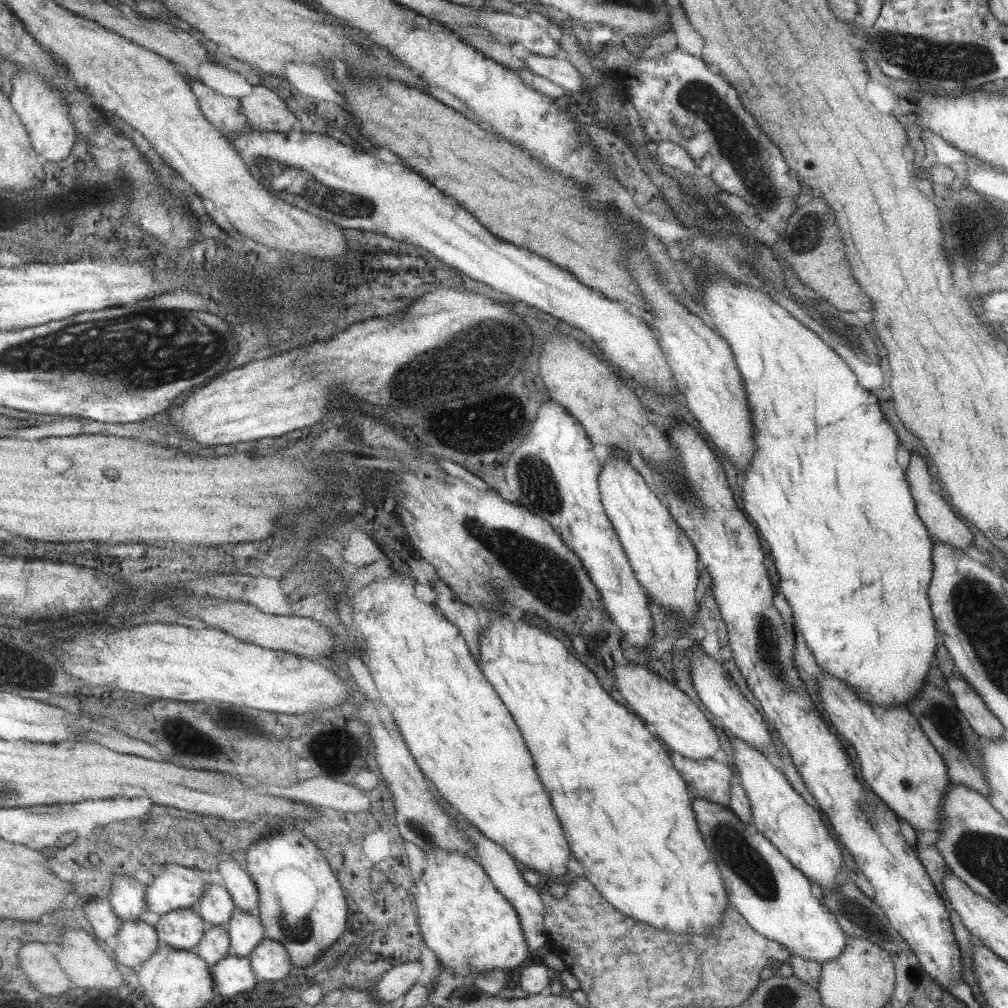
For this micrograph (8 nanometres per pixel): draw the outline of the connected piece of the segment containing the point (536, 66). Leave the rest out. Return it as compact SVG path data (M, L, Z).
M530 53L523 63L533 74L544 76L571 95L581 89L582 74L579 74L579 71L571 66L562 54L545 58L545 56Z

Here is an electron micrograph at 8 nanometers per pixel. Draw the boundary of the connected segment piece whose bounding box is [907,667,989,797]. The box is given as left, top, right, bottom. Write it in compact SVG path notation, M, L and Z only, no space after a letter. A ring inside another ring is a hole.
M931 667L924 680L923 688L917 696L914 696L910 702L907 702L909 712L917 719L919 726L922 728L925 736L933 745L933 748L941 755L946 766L946 773L951 783L962 783L967 789L971 788L973 791L983 796L989 795L989 786L986 783L986 776L982 771L982 740L978 737L965 717L958 711L953 697L948 691L947 678L942 675L940 669Z

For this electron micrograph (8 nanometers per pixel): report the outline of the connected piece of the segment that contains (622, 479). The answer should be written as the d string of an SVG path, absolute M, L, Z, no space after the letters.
M612 450L607 456L605 463L603 463L597 480L600 501L605 515L614 528L615 535L628 558L635 579L643 587L648 600L656 604L656 606L669 608L670 612L678 616L680 624L683 622L681 626L686 627L690 631L698 632L696 613L700 609L699 604L695 601L693 590L695 590L695 586L697 586L699 581L700 572L697 572L697 568L700 565L698 554L695 552L693 544L682 532L681 527L675 524L667 508L659 504L655 493L645 485L645 480L641 475L631 469L627 457Z

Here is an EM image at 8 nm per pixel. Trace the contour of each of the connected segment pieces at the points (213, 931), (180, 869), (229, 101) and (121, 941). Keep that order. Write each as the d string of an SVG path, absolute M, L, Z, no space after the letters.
M209 925L204 939L196 946L196 952L210 967L217 966L222 958L231 954L232 940L229 927Z
M167 864L163 874L155 875L147 891L148 910L159 915L197 906L210 887L194 868Z
M186 74L192 85L193 91L200 100L200 107L210 121L225 135L246 131L248 116L242 110L242 102L239 98L225 97L217 93L203 81L194 79Z
M125 920L115 939L115 960L130 975L144 966L161 945L156 926L143 920Z

